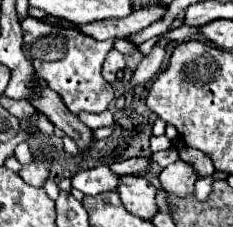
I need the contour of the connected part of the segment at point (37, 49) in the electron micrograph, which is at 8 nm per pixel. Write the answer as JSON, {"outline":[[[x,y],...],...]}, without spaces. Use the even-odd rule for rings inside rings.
{"outline":[[[33,17],[21,19],[21,27],[25,57],[33,63],[39,77],[61,95],[63,103],[73,115],[77,115],[79,111],[101,113],[107,109],[107,105],[113,101],[113,87],[103,79],[101,65],[117,39],[97,41],[75,29],[55,27]]]}

